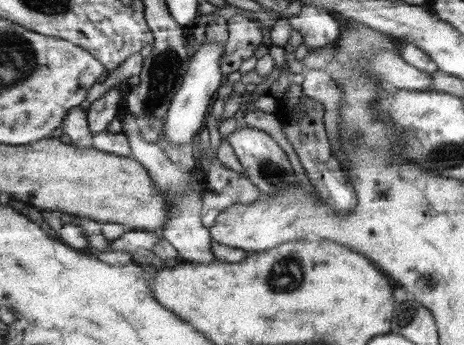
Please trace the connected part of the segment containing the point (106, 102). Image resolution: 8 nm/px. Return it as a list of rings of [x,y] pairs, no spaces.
[[[118,85],[90,104],[86,115],[89,130],[92,131],[93,135],[106,130],[110,121],[119,117],[122,110],[118,108],[120,101],[122,101],[122,89]]]

